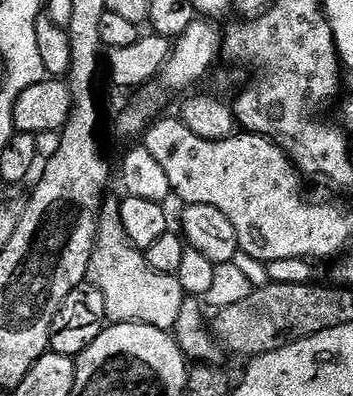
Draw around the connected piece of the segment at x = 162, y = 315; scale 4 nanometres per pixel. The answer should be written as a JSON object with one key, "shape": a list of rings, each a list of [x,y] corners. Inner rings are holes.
{"shape":[[[106,197],[101,204],[101,214],[97,220],[97,242],[93,246],[93,255],[89,265],[88,281],[103,294],[105,305],[105,317],[110,323],[138,322],[154,326],[160,330],[172,331],[173,326],[179,320],[179,312],[185,309],[187,295],[180,286],[175,274],[155,272],[147,264],[144,253],[135,249],[131,240],[127,240],[127,232],[123,232],[121,220],[121,203],[115,197]]]}

